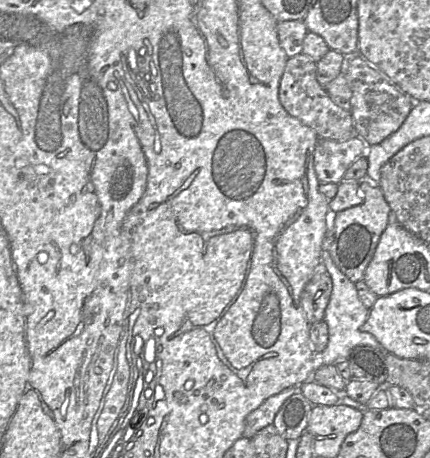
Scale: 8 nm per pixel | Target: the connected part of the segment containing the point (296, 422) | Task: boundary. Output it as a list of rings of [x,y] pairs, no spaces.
[[[302,393],[289,397],[277,412],[273,425],[287,441],[299,439],[306,431],[313,405]]]

